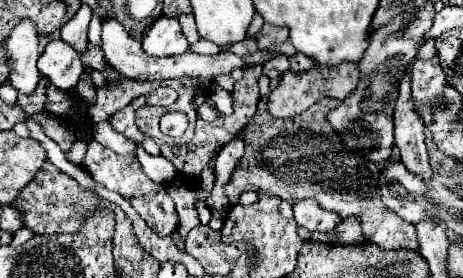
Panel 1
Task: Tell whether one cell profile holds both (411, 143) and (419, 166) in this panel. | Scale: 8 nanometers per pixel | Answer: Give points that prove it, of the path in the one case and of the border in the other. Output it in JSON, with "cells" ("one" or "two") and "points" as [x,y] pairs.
{"cells":"one","points":[[409,157]]}

